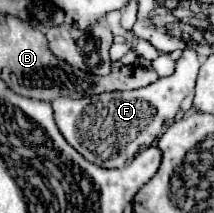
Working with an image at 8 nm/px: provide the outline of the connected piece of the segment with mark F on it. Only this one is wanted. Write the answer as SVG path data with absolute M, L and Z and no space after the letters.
M184 49L184 57L176 63L174 75L158 79L148 87L136 91L88 95L82 99L58 97L52 101L56 125L62 131L64 139L86 161L106 169L124 167L140 149L150 147L152 141L162 133L164 125L178 115L182 99L194 91L198 67L198 55L192 49Z

